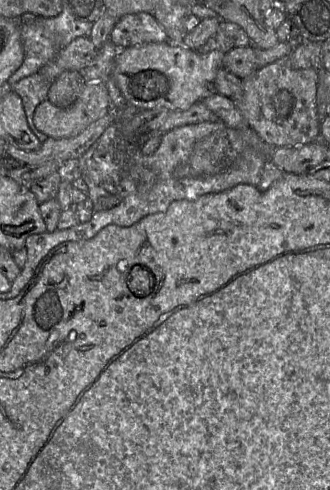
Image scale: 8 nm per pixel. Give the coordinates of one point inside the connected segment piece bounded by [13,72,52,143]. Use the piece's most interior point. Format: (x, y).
(33, 90)

